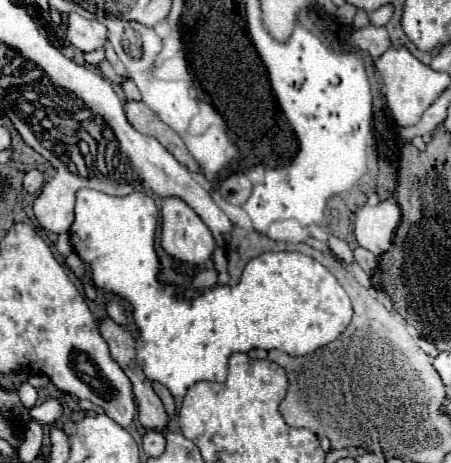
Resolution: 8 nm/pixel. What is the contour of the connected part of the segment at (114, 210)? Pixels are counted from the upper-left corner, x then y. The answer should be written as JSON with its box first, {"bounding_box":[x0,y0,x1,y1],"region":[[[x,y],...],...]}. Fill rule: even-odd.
{"bounding_box":[69,188,353,396],"region":[[[83,188],[77,192],[75,222],[69,230],[69,236],[71,244],[75,242],[73,250],[77,256],[91,268],[95,286],[103,292],[125,298],[133,306],[133,318],[139,330],[137,364],[143,368],[149,380],[161,382],[173,396],[185,396],[187,388],[201,380],[223,382],[227,378],[227,360],[233,352],[249,352],[251,348],[277,348],[289,356],[305,356],[337,340],[339,334],[349,326],[353,308],[347,292],[323,264],[301,252],[265,252],[245,266],[237,286],[215,286],[193,300],[179,296],[175,284],[163,284],[153,278],[153,272],[161,272],[155,252],[157,222],[159,210],[155,200],[145,192],[107,196],[97,190]]]}

